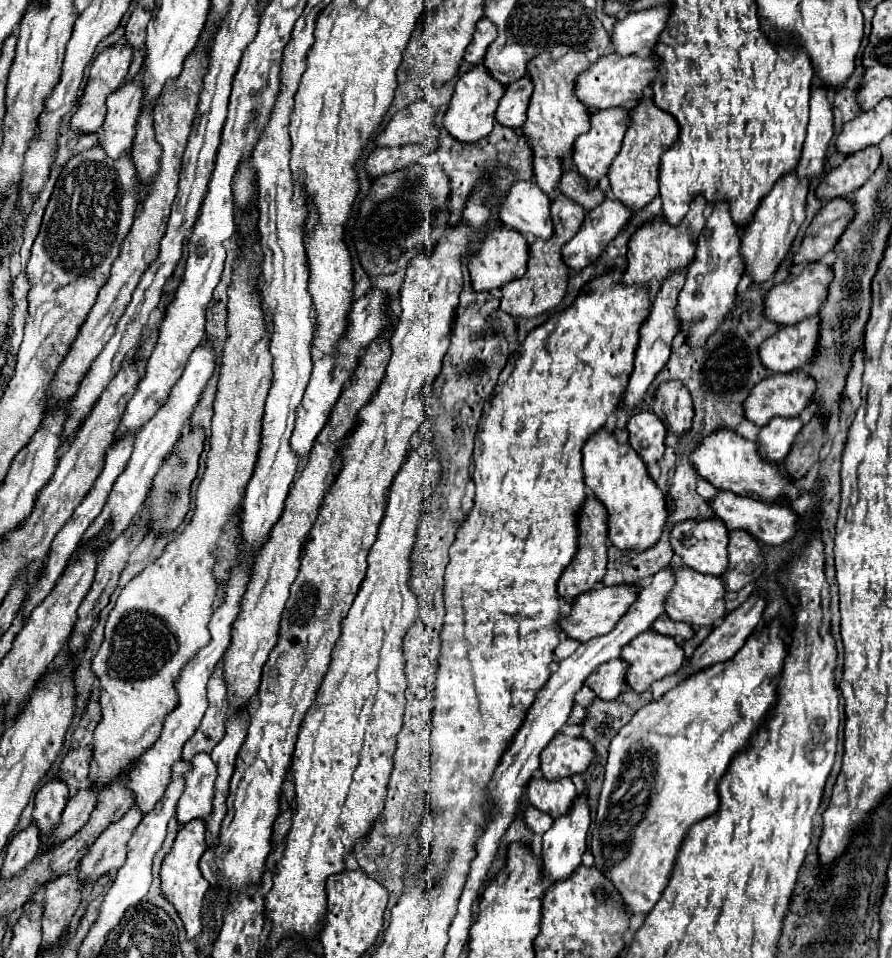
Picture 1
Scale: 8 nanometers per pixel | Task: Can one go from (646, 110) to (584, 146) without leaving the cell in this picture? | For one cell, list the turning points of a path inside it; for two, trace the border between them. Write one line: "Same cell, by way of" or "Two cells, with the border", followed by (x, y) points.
Two cells, with the border (607, 174), (614, 158), (622, 149), (623, 139), (631, 122), (628, 111)

